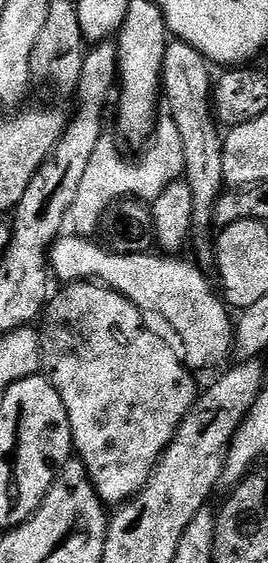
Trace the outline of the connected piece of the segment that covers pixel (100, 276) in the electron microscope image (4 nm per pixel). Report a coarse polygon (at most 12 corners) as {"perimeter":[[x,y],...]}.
{"perimeter":[[85,234],[50,246],[66,285],[97,281],[167,319],[191,368],[231,354],[235,320],[200,268]]}

